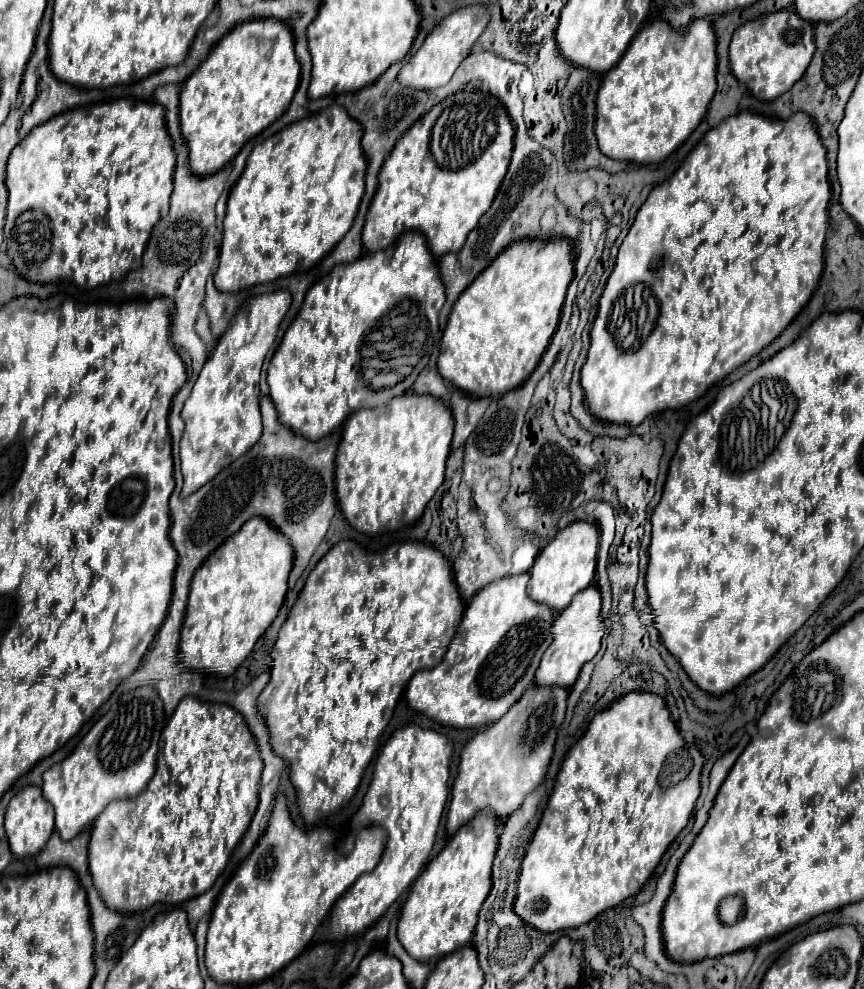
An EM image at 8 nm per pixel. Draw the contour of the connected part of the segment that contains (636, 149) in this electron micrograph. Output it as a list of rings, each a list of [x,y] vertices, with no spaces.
[[[656,20],[648,26],[644,26],[634,40],[630,42],[624,58],[618,62],[616,68],[612,68],[602,82],[602,88],[598,90],[598,100],[596,100],[596,138],[598,138],[598,146],[600,150],[610,156],[610,158],[618,158],[618,160],[626,160],[626,162],[662,162],[664,158],[668,158],[690,134],[692,130],[698,126],[698,122],[702,120],[702,116],[706,114],[706,108],[712,100],[716,92],[716,32],[710,24],[710,20],[696,20],[692,26],[676,32],[672,30],[664,20]]]

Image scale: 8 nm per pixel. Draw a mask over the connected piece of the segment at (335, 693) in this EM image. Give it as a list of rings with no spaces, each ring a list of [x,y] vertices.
[[[342,540],[342,542],[334,544],[318,560],[318,564],[312,568],[312,572],[308,574],[306,584],[304,584],[298,600],[290,608],[288,618],[286,618],[284,626],[280,628],[278,640],[270,652],[270,656],[272,656],[270,684],[258,696],[258,714],[264,718],[264,724],[266,724],[268,734],[270,734],[270,746],[274,748],[274,754],[282,756],[290,766],[290,782],[296,788],[298,808],[300,808],[300,814],[302,814],[306,824],[314,824],[314,822],[322,820],[324,816],[328,816],[330,812],[334,812],[336,808],[340,808],[344,802],[348,802],[354,796],[366,766],[370,764],[374,752],[378,750],[380,734],[384,732],[386,724],[390,722],[406,684],[410,682],[414,672],[438,666],[438,662],[446,654],[448,644],[452,642],[452,638],[456,634],[456,628],[462,620],[462,612],[464,612],[464,606],[460,600],[458,588],[452,580],[452,570],[450,570],[448,560],[444,558],[444,554],[440,550],[432,548],[426,542],[396,542],[382,552],[370,554],[364,548],[360,548],[356,542]]]

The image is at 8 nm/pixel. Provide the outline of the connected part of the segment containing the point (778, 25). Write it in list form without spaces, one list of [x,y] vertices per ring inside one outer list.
[[[780,10],[750,20],[734,30],[730,42],[730,68],[738,82],[758,100],[770,102],[788,92],[804,76],[814,50],[812,24],[802,20],[794,10]]]

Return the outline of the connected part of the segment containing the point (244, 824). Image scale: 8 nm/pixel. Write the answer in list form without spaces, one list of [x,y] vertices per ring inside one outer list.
[[[186,696],[182,698],[182,702],[178,704],[174,716],[170,718],[170,722],[164,727],[159,741],[159,752],[157,755],[157,766],[154,778],[150,780],[150,784],[134,798],[130,800],[122,800],[122,802],[112,802],[106,806],[106,810],[96,818],[94,828],[92,828],[92,838],[88,844],[88,868],[90,868],[90,876],[94,886],[98,888],[104,904],[108,908],[114,908],[116,912],[140,912],[150,908],[156,902],[184,902],[190,898],[196,898],[200,894],[204,894],[220,876],[220,872],[224,870],[232,850],[236,848],[236,844],[242,840],[244,832],[250,826],[250,820],[256,812],[258,806],[258,788],[260,788],[260,774],[262,774],[262,758],[260,752],[256,748],[254,736],[244,720],[244,716],[240,712],[236,712],[232,706],[226,704],[212,704],[212,702],[202,702],[198,698]]]

